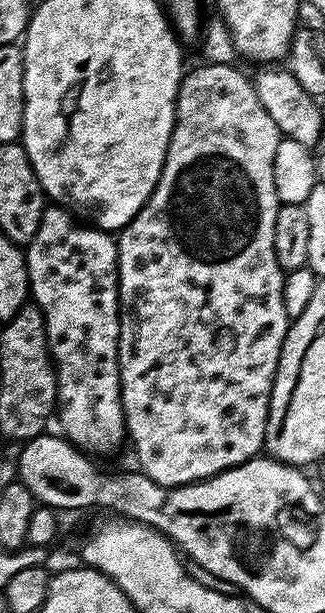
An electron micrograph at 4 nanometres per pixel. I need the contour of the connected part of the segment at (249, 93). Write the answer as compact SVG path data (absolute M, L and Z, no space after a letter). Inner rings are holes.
M205 62L202 67L196 67L185 74L184 80L180 83L178 97L176 98L176 124L170 137L170 145L166 149L166 157L162 165L162 173L146 201L142 205L139 213L120 228L115 236L116 248L118 249L118 293L120 294L120 336L118 337L118 365L120 366L120 396L122 397L122 409L124 410L124 425L127 438L132 439L132 451L136 454L139 470L143 471L150 481L158 481L158 485L163 487L181 487L187 483L197 483L203 479L214 477L231 467L242 465L246 461L257 458L265 450L264 434L266 433L268 410L271 403L271 389L274 385L275 373L278 369L279 355L282 353L283 339L287 335L290 320L286 313L286 305L282 301L282 289L284 288L284 277L286 272L280 268L274 253L274 221L278 217L280 199L274 187L274 157L278 150L278 145L282 138L278 125L274 125L274 120L266 109L262 109L262 101L258 101L256 84L251 78L248 79L231 63L210 63Z

